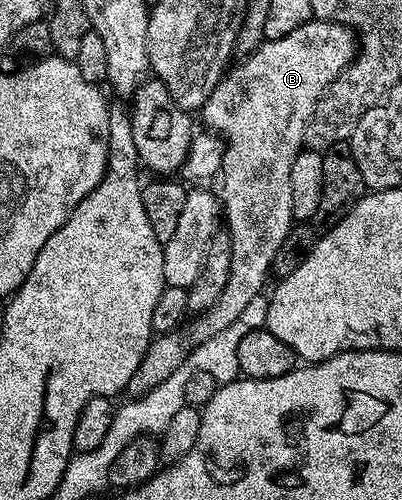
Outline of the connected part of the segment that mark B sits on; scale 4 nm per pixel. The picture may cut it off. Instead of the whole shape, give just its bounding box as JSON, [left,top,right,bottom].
[192,20,358,343]

